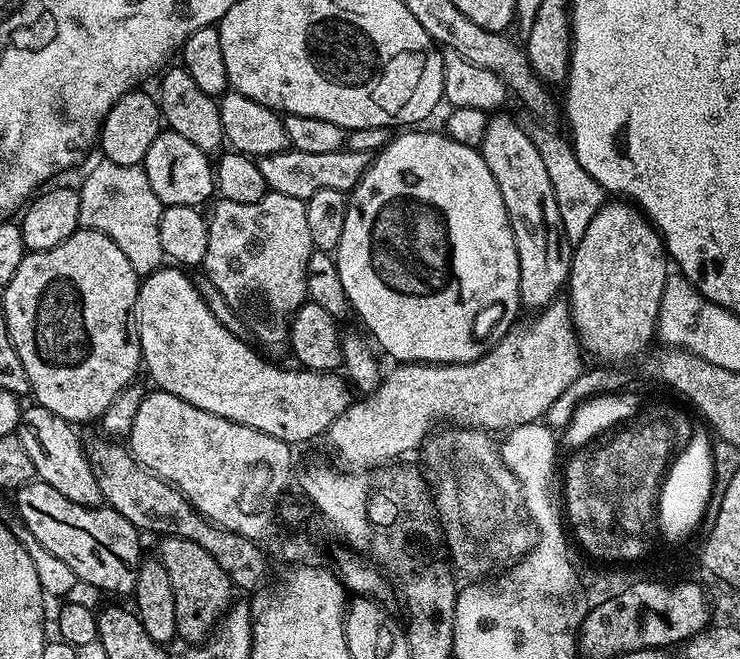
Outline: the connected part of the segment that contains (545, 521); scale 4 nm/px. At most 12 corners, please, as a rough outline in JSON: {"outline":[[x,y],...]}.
{"outline":[[511,429],[501,443],[541,539],[568,540],[553,429]]}

